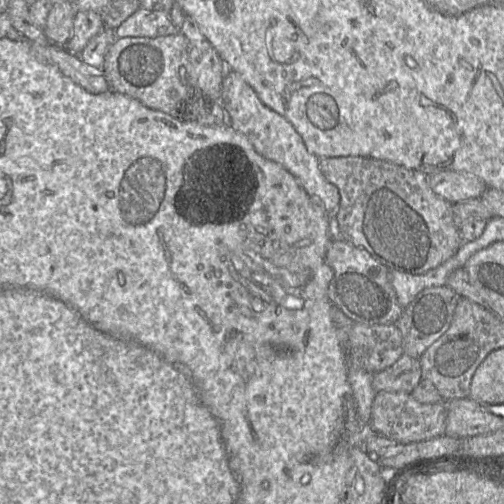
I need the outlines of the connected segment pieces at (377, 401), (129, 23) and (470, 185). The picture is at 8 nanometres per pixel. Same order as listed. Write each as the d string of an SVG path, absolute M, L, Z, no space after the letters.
M376 393L371 408L370 426L372 430L400 444L410 444L444 435L447 419L447 402L441 400L434 404L418 402L410 393Z
M140 7L129 16L116 30L117 38L124 37L163 37L176 33L170 13L164 10L149 11Z
M453 170L429 175L429 183L437 195L452 204L478 198L488 187L472 173Z

